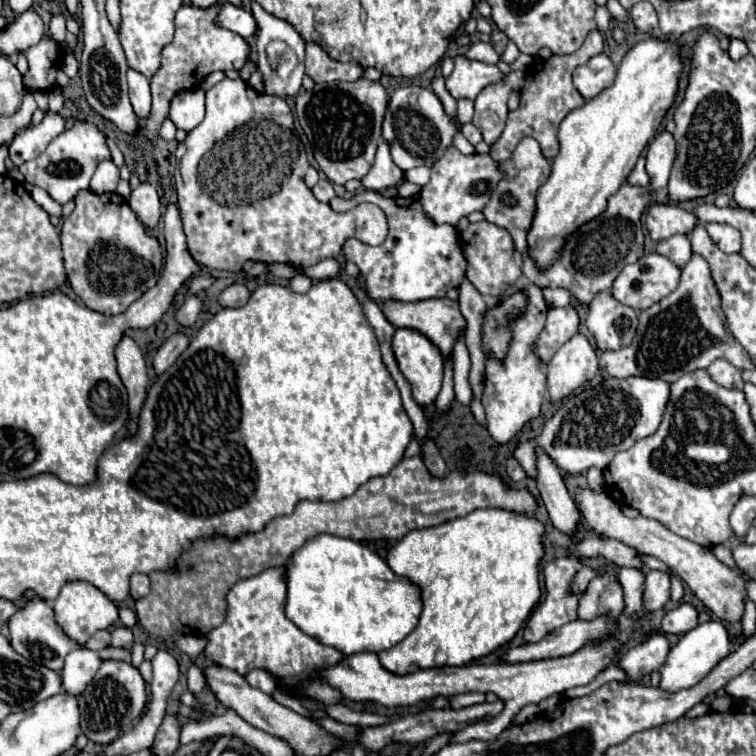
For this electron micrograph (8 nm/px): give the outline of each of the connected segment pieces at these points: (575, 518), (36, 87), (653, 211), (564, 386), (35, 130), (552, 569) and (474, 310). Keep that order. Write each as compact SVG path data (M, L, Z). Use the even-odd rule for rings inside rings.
M537 451L537 469L537 489L553 525L563 533L573 535L577 523L581 521L581 515L559 475L557 465L543 451Z
M43 35L43 39L25 51L29 69L23 75L23 85L27 91L49 91L57 87L57 69L61 67L63 53L59 43L51 39L51 35Z
M653 205L647 213L647 231L653 243L659 243L677 233L691 233L697 225L697 217L679 205Z
M577 333L573 335L547 365L547 391L553 403L569 397L585 381L599 371L599 359L589 341Z
M51 111L45 113L39 125L27 127L13 137L13 141L9 143L9 159L17 167L29 159L35 159L63 131L65 131L65 117Z
M563 557L563 559L553 559L553 561L547 561L543 563L543 575L545 575L545 599L535 607L535 611L531 613L525 629L523 629L523 639L527 643L537 643L541 641L547 633L563 627L565 623L569 621L575 621L577 619L577 607L579 607L579 601L583 597L583 593L575 593L571 589L573 585L573 577L575 573L583 567L581 561L575 561L575 559L569 559L569 557Z
M465 281L459 285L459 305L461 305L461 313L467 319L467 333L465 333L465 345L469 349L469 357L471 357L471 375L469 375L469 383L471 389L475 393L473 405L471 405L471 413L475 417L475 421L485 427L485 411L481 407L481 393L483 393L483 381L485 381L485 351L481 345L481 323L483 323L483 313L487 311L485 299L481 297L481 293L471 285L471 281Z

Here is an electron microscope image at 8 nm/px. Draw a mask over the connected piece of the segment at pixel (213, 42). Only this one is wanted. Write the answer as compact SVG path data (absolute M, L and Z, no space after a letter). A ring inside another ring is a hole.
M219 1L217 5L213 5L209 9L197 9L191 5L183 5L177 11L175 37L169 45L165 45L161 49L161 67L157 69L155 79L151 79L151 95L153 95L151 115L147 117L145 127L137 129L137 133L135 133L135 137L141 143L153 145L157 141L161 123L169 115L171 97L175 97L177 91L193 89L213 71L229 71L229 69L239 71L249 61L249 57L251 57L249 43L241 35L217 25L217 15L219 15L221 5L223 5L223 1Z

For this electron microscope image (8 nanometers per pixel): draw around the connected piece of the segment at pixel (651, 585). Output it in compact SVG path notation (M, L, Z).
M647 571L643 607L647 611L659 611L669 601L673 571Z

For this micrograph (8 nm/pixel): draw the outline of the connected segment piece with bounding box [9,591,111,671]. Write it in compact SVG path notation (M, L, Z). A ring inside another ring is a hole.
M31 591L25 593L23 601L19 601L17 605L21 607L21 611L9 619L11 647L13 647L19 655L23 655L23 657L27 657L27 659L31 659L31 661L35 661L35 663L39 663L39 665L45 665L45 667L49 667L49 669L53 669L53 671L61 671L61 669L63 669L63 661L65 661L67 653L71 653L73 649L83 649L83 647L85 647L85 649L91 649L91 651L99 651L99 649L105 649L105 647L111 643L109 631L99 631L99 633L95 633L95 635L89 637L83 645L77 643L77 641L71 641L71 639L63 633L63 629L59 629L59 625L55 623L51 605L49 605L47 601L35 597Z

